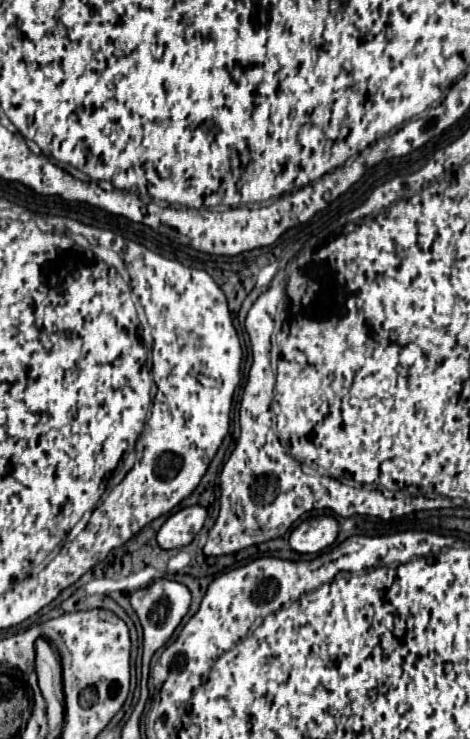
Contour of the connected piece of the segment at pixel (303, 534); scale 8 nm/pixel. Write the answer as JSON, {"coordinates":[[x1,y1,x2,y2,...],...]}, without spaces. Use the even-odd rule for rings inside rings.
{"coordinates":[[313,516,303,520,289,538,289,544,299,554,315,554,335,544,339,534,337,520,333,516]]}

